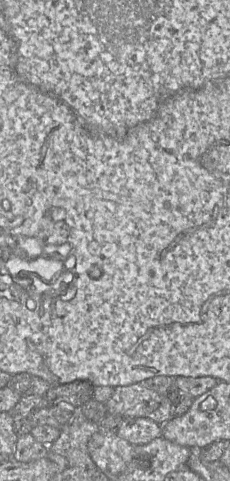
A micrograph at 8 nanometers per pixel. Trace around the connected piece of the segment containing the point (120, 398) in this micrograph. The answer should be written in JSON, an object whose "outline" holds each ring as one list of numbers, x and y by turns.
{"outline":[[141,383,114,387,113,395,105,405,111,414,122,418,149,418,160,426,172,418,172,402,169,397]]}

